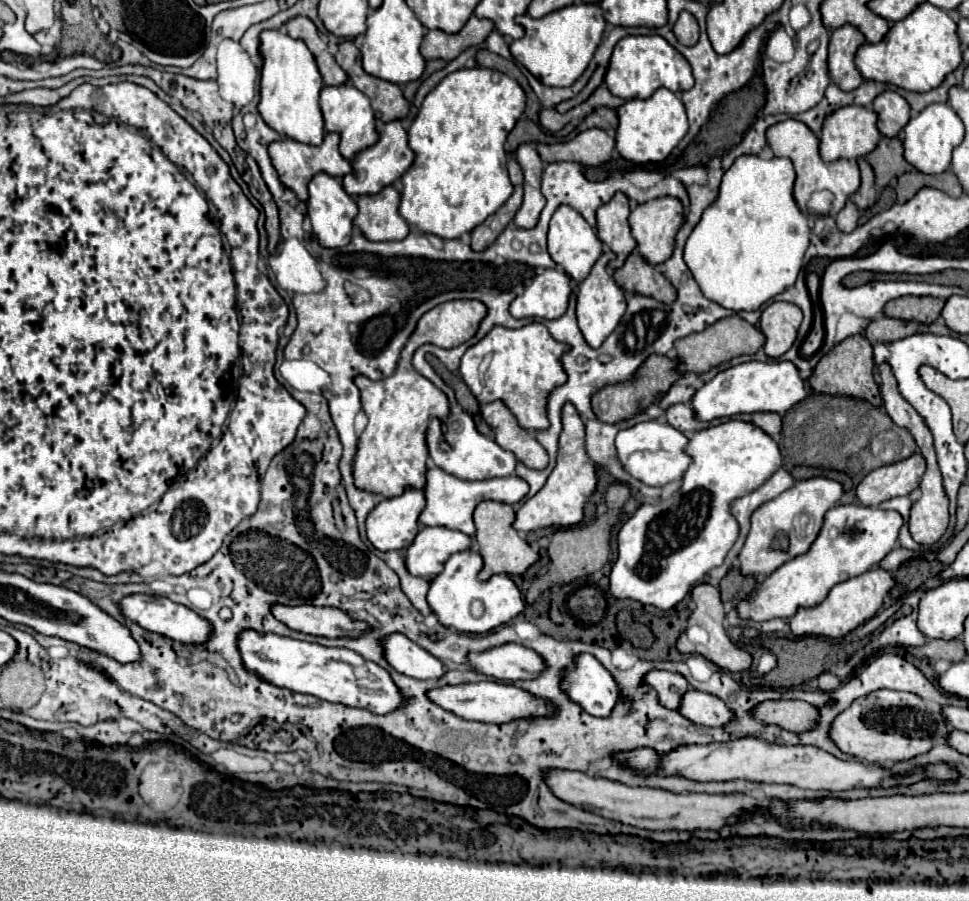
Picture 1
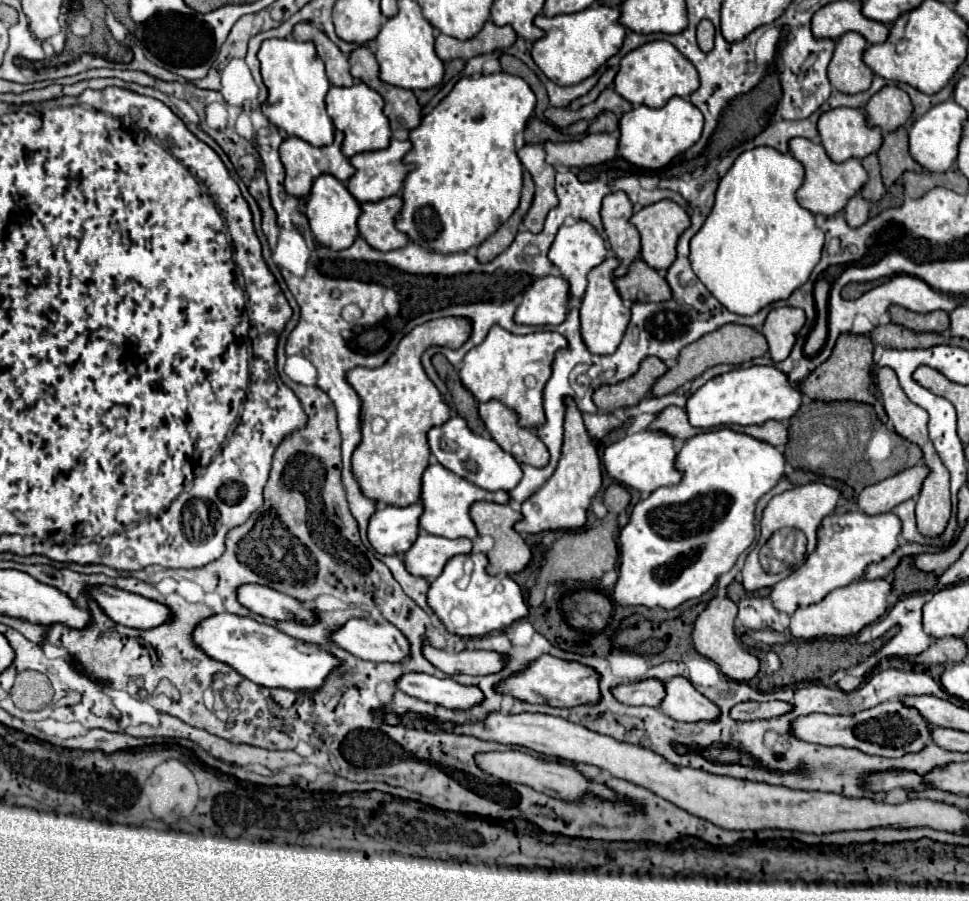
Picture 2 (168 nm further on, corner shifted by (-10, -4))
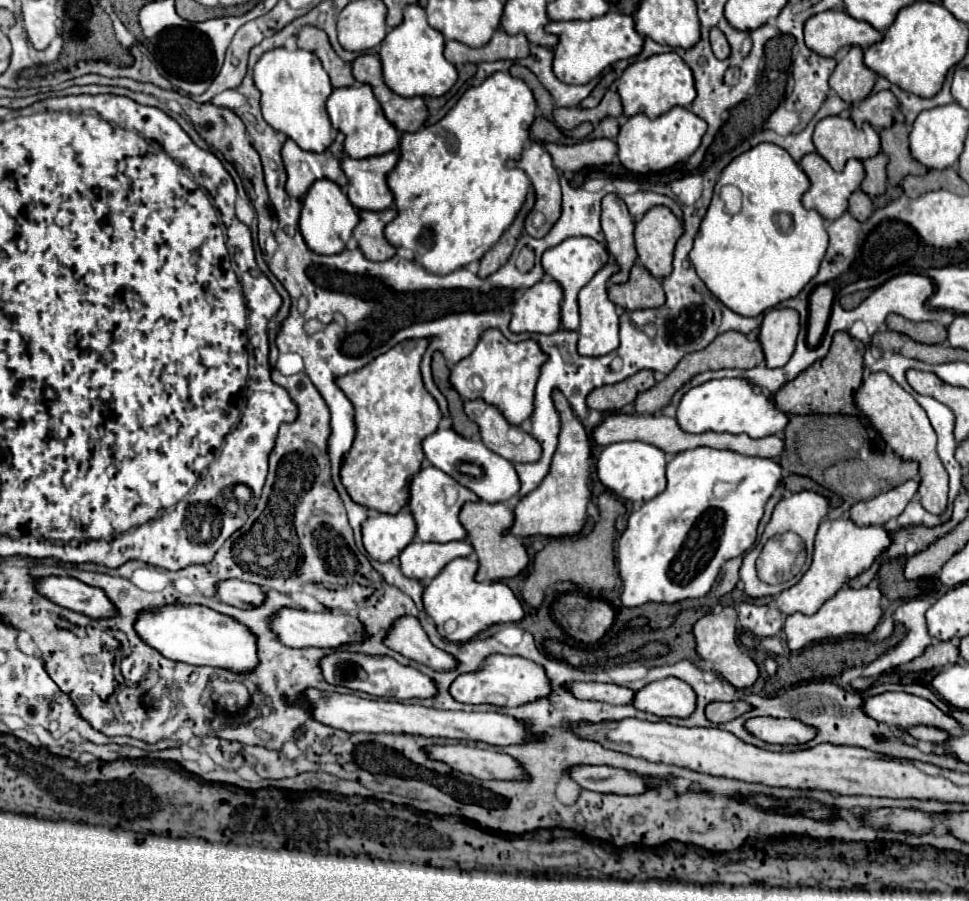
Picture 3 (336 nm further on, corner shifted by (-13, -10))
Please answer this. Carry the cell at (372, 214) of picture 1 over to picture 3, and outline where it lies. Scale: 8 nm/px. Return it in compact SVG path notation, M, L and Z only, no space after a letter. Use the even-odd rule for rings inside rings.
M387 208L381 212L359 212L361 222L355 226L353 236L359 242L359 250L373 262L383 262L395 256L397 248L389 244L389 240L383 234L383 228L387 222L391 222L397 216L395 208Z

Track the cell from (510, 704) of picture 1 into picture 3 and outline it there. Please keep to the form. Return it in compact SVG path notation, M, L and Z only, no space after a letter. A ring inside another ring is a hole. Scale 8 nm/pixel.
M337 650L337 652L333 652L321 660L321 668L323 668L323 676L329 684L345 686L351 690L361 690L361 692L381 696L381 698L409 700L409 698L433 698L439 694L433 678L421 674L419 670L415 670L411 666L403 666L403 664L395 662L393 658L363 656L363 654Z

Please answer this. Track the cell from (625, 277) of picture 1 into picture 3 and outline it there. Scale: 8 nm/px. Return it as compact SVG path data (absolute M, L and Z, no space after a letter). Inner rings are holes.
M635 264L625 284L609 284L609 298L625 310L659 308L665 304L665 292L647 268Z

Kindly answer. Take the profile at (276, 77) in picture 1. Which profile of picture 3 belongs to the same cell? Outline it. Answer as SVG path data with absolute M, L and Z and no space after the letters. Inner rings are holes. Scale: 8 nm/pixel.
M273 48L265 52L253 72L255 86L261 92L261 110L265 122L295 140L303 150L325 152L333 142L333 126L329 122L325 102L333 92L329 76L313 52Z

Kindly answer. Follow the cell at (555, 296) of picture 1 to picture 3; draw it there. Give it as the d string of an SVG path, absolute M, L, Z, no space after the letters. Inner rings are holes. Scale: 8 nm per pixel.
M541 280L515 302L511 330L553 334L561 328L563 288L555 280Z

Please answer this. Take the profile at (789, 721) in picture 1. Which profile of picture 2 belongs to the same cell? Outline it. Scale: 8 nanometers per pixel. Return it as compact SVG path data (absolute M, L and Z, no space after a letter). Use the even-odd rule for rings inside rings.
M740 702L732 708L730 716L734 720L762 720L762 718L774 718L774 716L782 716L786 712L790 712L792 706L786 702Z

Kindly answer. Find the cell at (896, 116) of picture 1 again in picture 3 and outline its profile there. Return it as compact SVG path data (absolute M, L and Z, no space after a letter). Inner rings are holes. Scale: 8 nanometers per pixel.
M883 90L877 92L869 98L865 98L863 102L857 102L851 106L851 118L857 126L861 126L863 122L869 122L871 126L885 130L893 126L893 110L899 108L897 96L891 90Z

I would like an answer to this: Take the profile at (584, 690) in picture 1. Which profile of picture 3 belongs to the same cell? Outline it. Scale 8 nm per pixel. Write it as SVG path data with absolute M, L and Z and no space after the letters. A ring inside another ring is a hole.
M493 654L487 658L485 668L477 674L461 674L451 684L451 694L455 700L465 704L495 704L495 706L523 706L541 698L551 696L551 680L541 664L525 660L521 656L503 656Z

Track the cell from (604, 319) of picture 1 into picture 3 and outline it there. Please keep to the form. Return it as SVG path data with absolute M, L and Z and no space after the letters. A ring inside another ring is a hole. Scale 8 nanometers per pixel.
M613 262L605 264L593 276L593 280L579 292L581 324L579 324L579 346L577 346L577 350L581 356L605 356L619 346L619 314L617 314L617 306L607 296L609 278L617 270L619 270L617 264L613 264Z

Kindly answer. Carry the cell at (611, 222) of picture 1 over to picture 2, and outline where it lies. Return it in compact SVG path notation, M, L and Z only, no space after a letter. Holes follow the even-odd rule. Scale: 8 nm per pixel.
M612 192L602 200L604 232L620 262L620 266L614 270L614 276L624 276L640 252L640 234L636 226L630 224L632 214L634 206L624 192Z

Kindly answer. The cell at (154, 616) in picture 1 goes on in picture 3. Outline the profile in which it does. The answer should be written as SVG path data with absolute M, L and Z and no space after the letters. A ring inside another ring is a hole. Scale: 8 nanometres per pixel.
M51 576L37 582L37 590L55 604L85 614L89 618L113 618L119 614L117 606L101 588L89 586L75 578Z

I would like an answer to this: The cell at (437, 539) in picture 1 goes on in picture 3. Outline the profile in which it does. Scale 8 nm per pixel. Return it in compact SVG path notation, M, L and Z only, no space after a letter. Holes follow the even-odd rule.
M467 540L459 542L411 542L399 556L401 560L401 570L407 578L415 580L425 580L425 578L435 578L447 562L459 556L471 556L473 546Z

